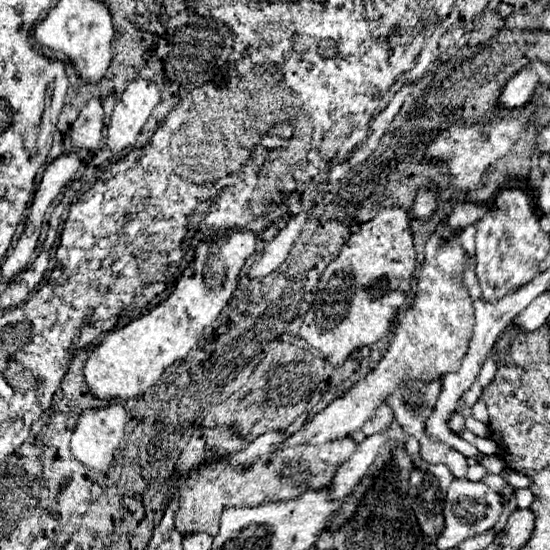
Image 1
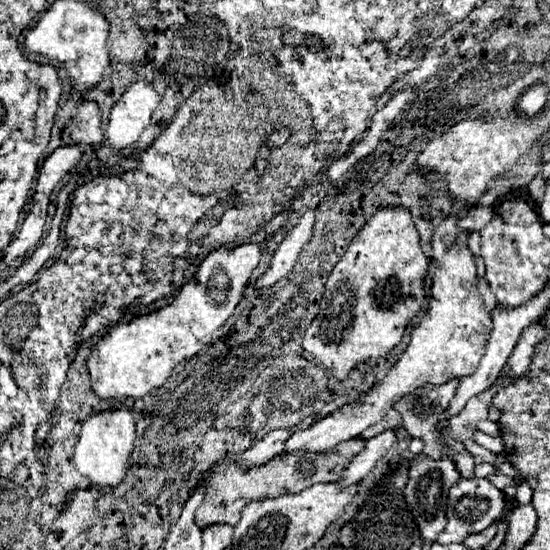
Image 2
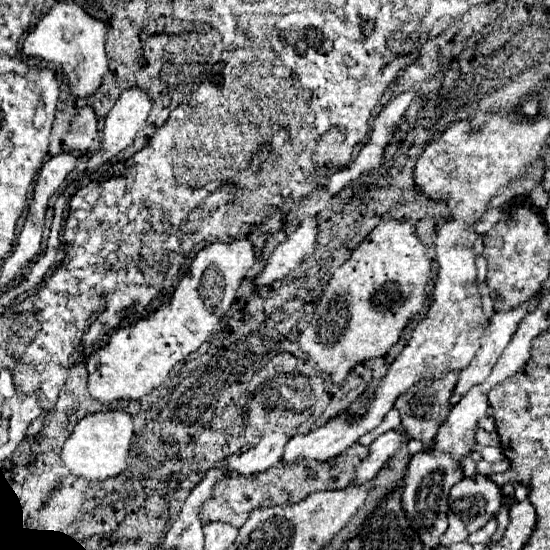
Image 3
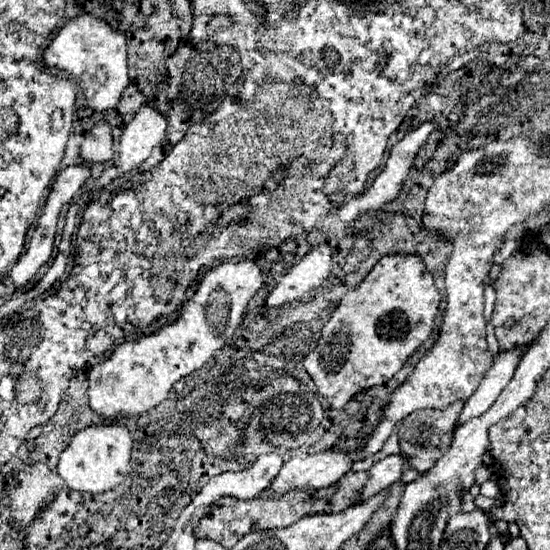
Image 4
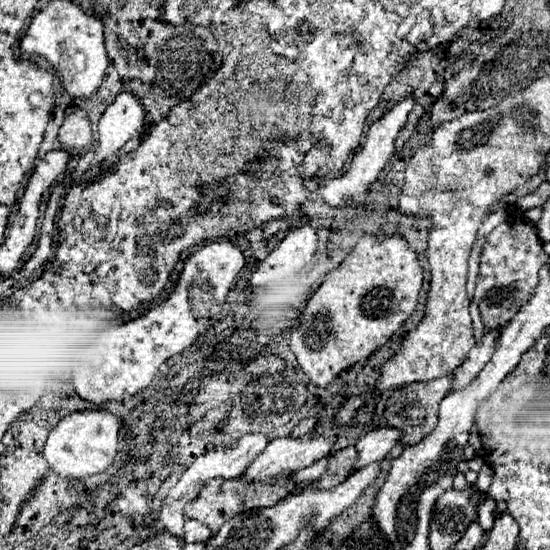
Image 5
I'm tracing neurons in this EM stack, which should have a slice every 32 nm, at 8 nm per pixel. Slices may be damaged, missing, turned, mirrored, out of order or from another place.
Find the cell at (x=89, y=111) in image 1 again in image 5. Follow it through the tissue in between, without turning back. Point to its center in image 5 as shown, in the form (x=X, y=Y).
(x=76, y=133)

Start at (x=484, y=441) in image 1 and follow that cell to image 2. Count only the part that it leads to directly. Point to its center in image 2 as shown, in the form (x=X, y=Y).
(x=494, y=444)

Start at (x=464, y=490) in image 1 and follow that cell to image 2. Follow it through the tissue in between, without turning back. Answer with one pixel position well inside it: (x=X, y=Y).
(x=474, y=503)

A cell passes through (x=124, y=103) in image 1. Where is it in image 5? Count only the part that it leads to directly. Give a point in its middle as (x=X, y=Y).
(x=122, y=119)

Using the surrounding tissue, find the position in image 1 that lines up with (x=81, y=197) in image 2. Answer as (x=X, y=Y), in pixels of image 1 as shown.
(x=77, y=212)

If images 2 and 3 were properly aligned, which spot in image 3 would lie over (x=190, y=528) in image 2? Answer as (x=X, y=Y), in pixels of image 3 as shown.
(x=191, y=524)

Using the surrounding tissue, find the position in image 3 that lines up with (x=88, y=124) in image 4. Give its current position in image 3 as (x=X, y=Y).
(x=71, y=115)

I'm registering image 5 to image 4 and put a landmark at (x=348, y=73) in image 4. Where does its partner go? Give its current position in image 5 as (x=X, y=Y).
(x=325, y=50)

